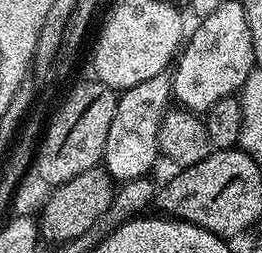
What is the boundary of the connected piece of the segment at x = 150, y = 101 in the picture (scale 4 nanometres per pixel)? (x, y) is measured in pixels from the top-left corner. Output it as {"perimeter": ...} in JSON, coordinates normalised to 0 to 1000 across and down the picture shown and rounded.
{"perimeter":[[[645,289],[599,292],[580,316],[550,316],[550,332],[519,332],[504,348],[450,372],[443,458],[427,458],[427,506],[412,506],[412,553],[397,569],[385,652],[439,723],[504,715],[508,704],[553,704],[588,668],[611,621],[603,542],[611,490],[656,403],[656,308]]]}

